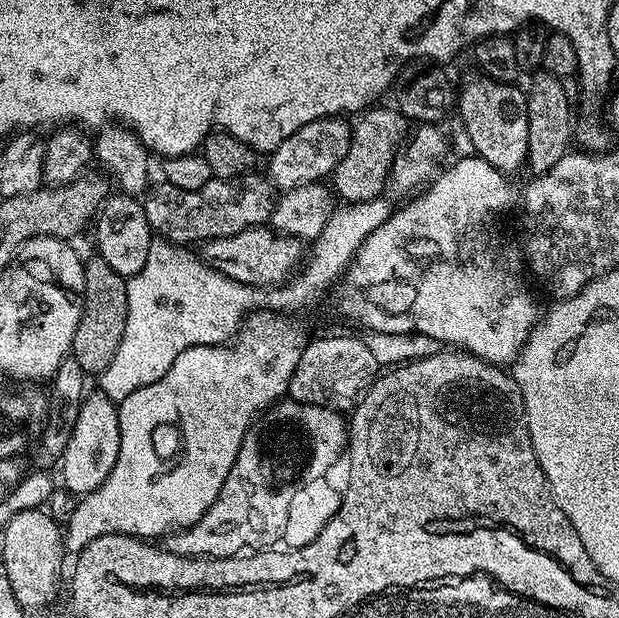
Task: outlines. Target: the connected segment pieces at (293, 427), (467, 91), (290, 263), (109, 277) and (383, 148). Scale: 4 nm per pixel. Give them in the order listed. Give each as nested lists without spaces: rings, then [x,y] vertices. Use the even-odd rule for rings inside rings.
[[[291,398],[277,400],[272,407],[261,412],[250,426],[246,438],[242,438],[238,458],[234,458],[234,466],[230,474],[226,474],[226,482],[222,482],[222,490],[218,490],[219,500],[234,500],[234,541],[237,544],[299,546],[314,542],[322,527],[320,512],[331,514],[340,508],[341,493],[332,488],[324,492],[324,479],[335,466],[336,459],[345,455],[348,425],[345,413],[335,408],[303,404]],[[300,452],[305,452],[305,458],[312,462],[300,462]]]
[[[477,75],[477,80],[472,80],[458,92],[458,117],[470,136],[472,151],[477,156],[486,158],[490,166],[505,174],[512,174],[515,168],[524,168],[527,161],[527,95],[523,87],[515,83],[503,84],[497,80],[490,80],[487,76]]]
[[[257,226],[226,238],[203,241],[199,245],[198,255],[205,264],[238,283],[267,290],[285,283],[301,267],[306,248],[292,236],[282,236],[268,226]]]
[[[99,254],[93,255],[84,265],[84,309],[78,322],[78,330],[72,339],[71,354],[78,358],[85,374],[99,374],[110,366],[122,334],[126,330],[126,290],[128,281],[118,275]]]
[[[372,106],[355,121],[352,141],[330,177],[331,187],[341,201],[357,204],[377,199],[389,187],[389,169],[410,132],[410,121],[395,107]]]

